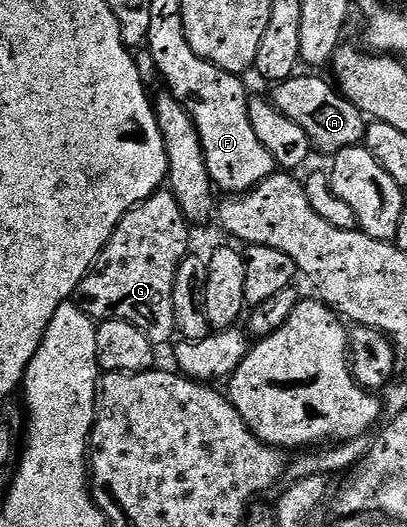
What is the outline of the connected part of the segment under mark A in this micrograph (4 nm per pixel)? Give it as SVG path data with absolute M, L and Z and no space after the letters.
M295 75L286 81L279 81L273 86L272 100L276 108L292 123L304 127L311 146L327 155L333 155L351 149L354 145L362 145L365 135L367 118L351 101L343 97L341 92L329 80L322 77L302 77Z

